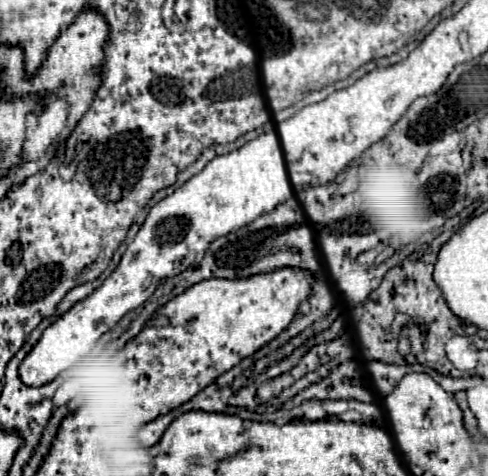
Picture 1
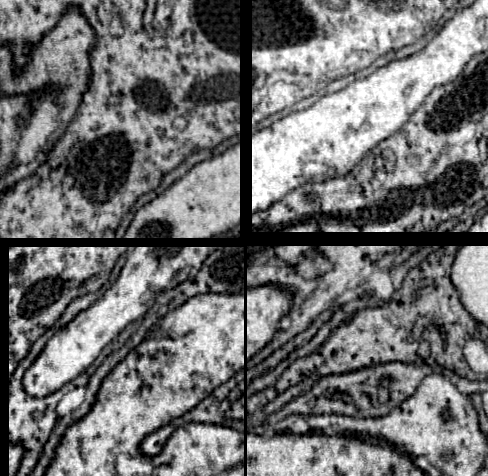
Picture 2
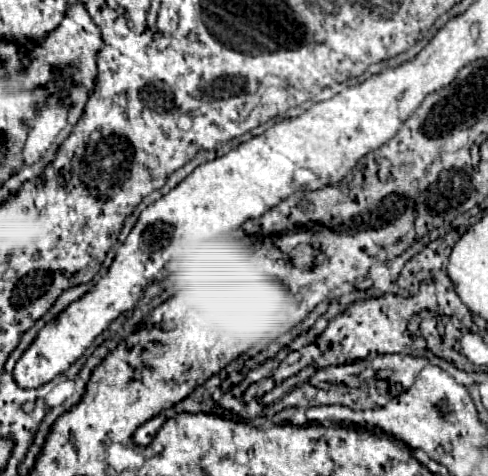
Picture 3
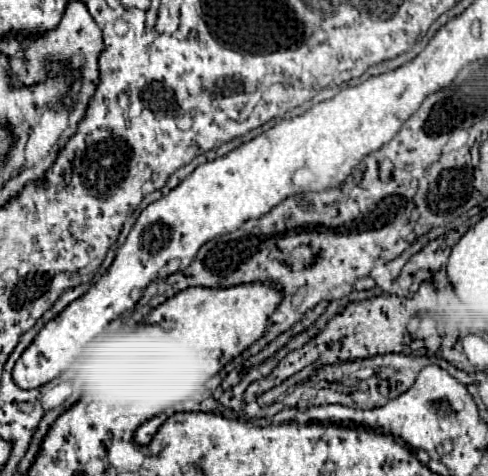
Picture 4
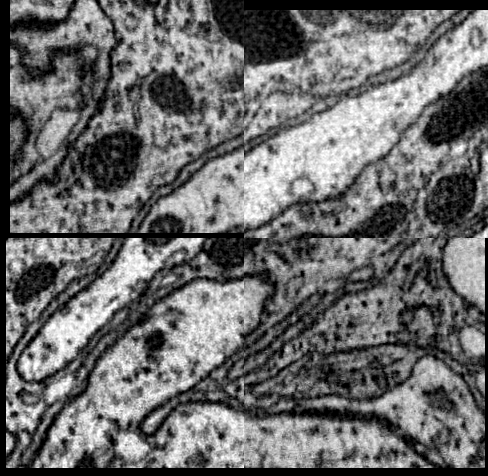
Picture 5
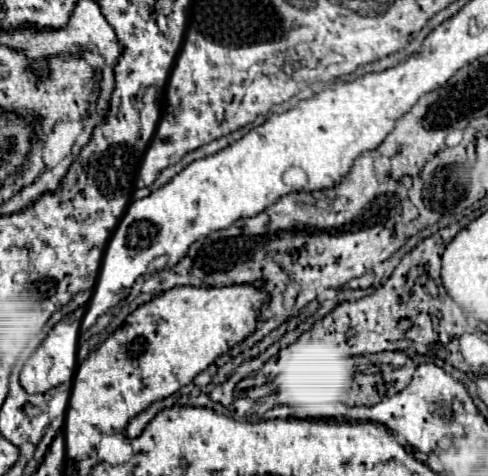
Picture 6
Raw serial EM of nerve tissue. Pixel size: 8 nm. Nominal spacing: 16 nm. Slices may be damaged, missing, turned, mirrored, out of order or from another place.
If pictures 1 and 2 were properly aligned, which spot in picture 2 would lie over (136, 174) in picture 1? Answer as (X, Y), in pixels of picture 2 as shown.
(122, 178)

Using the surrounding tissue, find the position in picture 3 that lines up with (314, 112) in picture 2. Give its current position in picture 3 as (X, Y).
(307, 119)

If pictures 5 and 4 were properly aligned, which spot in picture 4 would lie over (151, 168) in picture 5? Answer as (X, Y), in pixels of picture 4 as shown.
(141, 174)

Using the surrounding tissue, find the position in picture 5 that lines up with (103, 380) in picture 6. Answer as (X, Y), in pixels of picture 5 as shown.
(120, 374)

